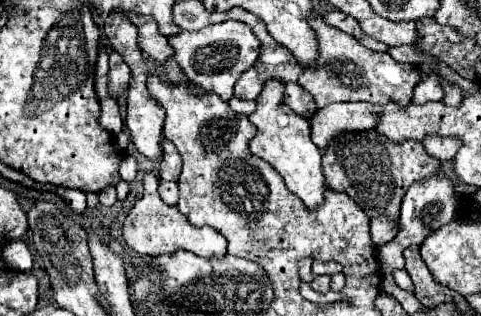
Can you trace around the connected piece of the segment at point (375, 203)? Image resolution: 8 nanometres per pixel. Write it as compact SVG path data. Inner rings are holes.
M374 129L368 131L344 131L330 141L330 147L322 153L322 169L326 185L350 195L370 219L374 215L400 215L400 203L410 183L434 175L440 171L440 161L430 157L420 141L394 143Z

